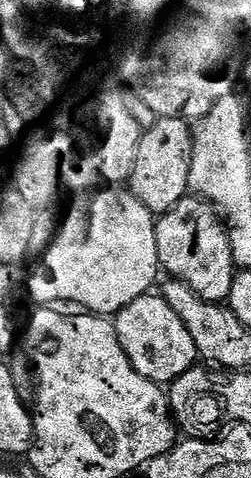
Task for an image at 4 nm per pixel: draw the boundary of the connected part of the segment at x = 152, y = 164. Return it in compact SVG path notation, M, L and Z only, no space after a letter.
M157 118L156 124L141 134L138 165L134 167L134 173L130 180L130 190L134 197L138 197L138 201L142 201L142 205L146 205L146 209L152 211L153 216L159 217L168 211L173 211L189 194L193 144L193 128L183 119Z

